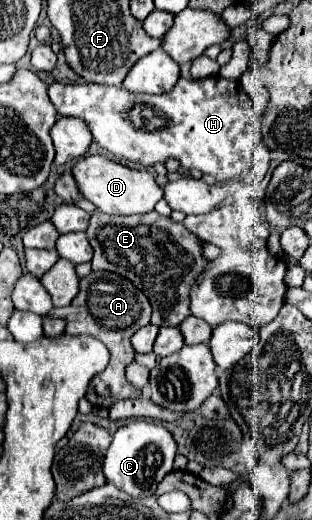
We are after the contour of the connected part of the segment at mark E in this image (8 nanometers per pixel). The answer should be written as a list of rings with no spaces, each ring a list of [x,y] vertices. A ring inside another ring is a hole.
[[[96,210],[90,218],[86,236],[94,248],[92,268],[116,272],[116,274],[132,280],[132,284],[136,284],[136,288],[140,288],[152,304],[152,324],[178,326],[190,314],[188,312],[188,300],[190,300],[188,292],[190,292],[192,284],[196,282],[196,274],[202,272],[202,268],[208,260],[202,254],[200,240],[196,236],[192,236],[192,232],[188,232],[184,228],[184,224],[176,224],[170,218],[160,216],[158,212],[148,212],[148,214],[140,214],[140,216],[108,216],[108,214],[102,214],[100,210]]]

